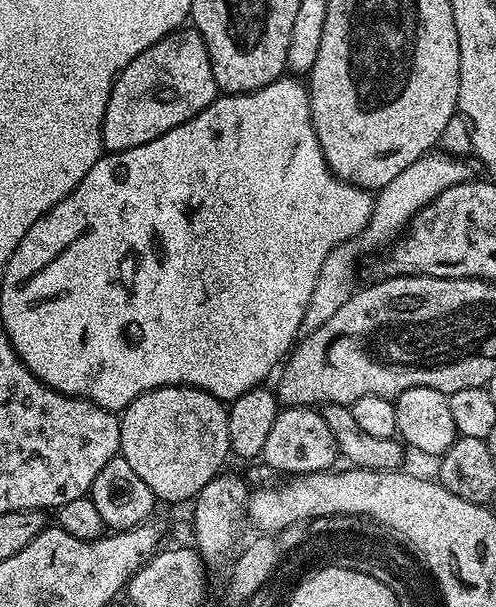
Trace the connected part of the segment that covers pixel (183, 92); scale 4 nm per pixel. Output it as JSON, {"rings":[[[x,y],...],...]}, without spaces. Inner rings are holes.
{"rings":[[[180,27],[174,33],[168,33],[153,47],[141,51],[133,63],[129,63],[119,72],[119,78],[113,83],[109,95],[109,107],[105,107],[103,120],[103,148],[109,153],[120,153],[129,147],[141,147],[141,143],[149,143],[165,131],[173,131],[181,123],[193,119],[217,96],[213,67],[209,63],[209,51],[194,27]]]}

